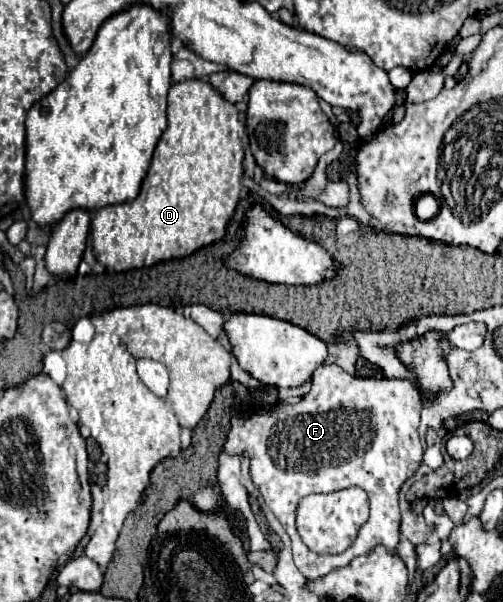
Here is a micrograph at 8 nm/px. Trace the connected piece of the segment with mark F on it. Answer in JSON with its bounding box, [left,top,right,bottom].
[224,322,486,580]

